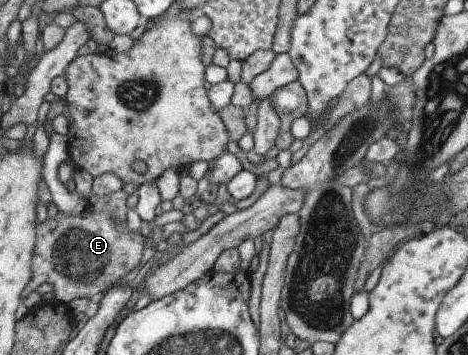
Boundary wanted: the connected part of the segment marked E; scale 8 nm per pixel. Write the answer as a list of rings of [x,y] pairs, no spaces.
[[[88,208],[83,216],[64,216],[56,210],[50,211],[44,223],[36,223],[36,242],[30,261],[31,277],[21,293],[25,299],[31,291],[35,291],[41,283],[51,283],[53,287],[53,301],[66,303],[71,299],[90,298],[101,291],[105,291],[131,271],[141,261],[143,238],[139,234],[131,234],[126,224],[123,227],[115,226],[105,212],[95,213]]]

